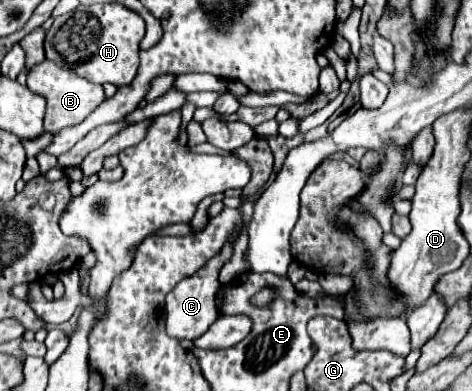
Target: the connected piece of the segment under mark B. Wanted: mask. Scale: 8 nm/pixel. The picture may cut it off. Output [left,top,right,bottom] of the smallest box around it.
[27,60,103,134]

